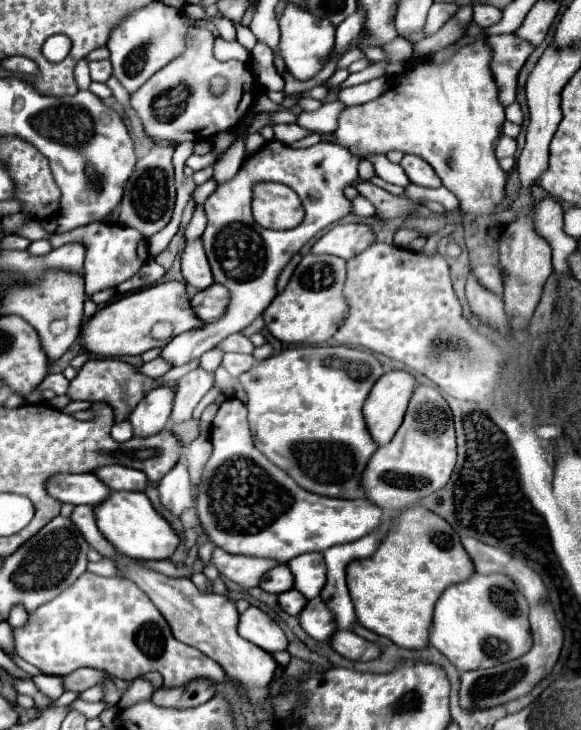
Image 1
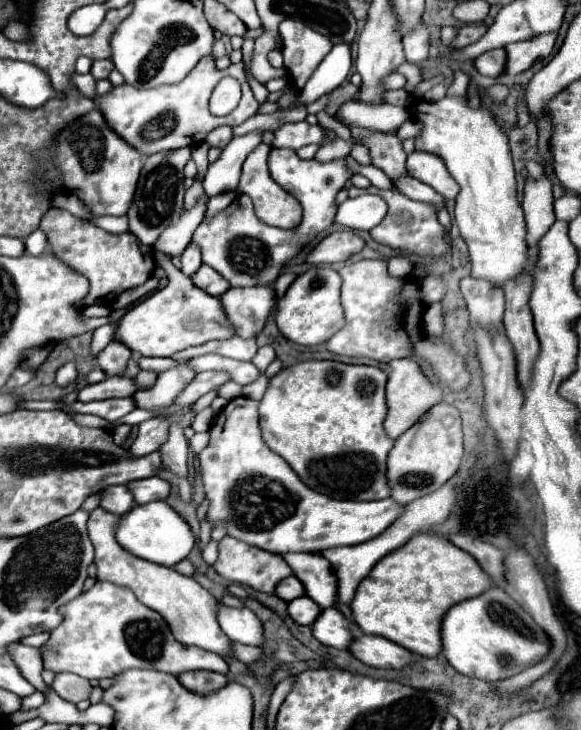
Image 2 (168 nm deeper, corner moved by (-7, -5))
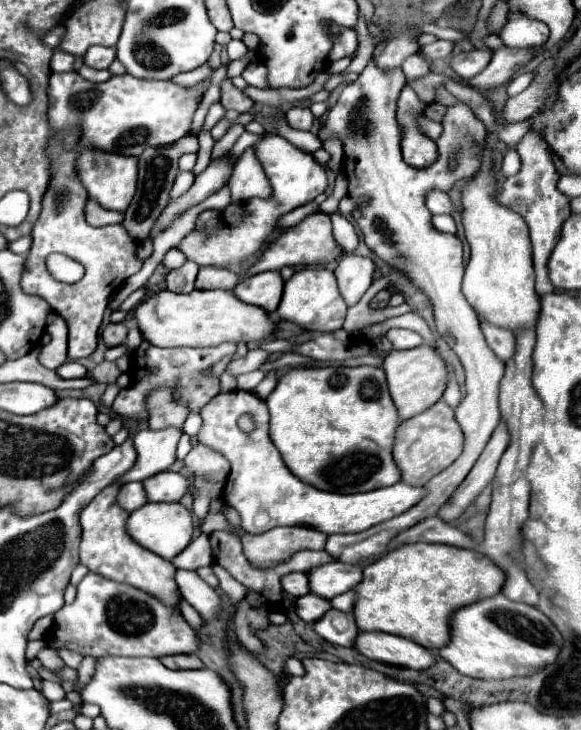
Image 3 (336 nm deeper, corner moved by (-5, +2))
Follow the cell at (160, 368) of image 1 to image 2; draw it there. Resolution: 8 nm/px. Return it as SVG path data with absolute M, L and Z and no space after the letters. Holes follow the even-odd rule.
M106 378L98 384L88 384L78 390L80 402L92 402L92 400L108 400L108 398L120 398L120 396L134 396L138 392L138 384L134 378Z

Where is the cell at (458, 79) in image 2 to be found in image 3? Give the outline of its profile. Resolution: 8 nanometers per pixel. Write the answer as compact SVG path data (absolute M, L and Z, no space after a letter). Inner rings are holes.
M370 61L368 67L364 69L364 73L354 83L344 87L338 103L328 111L326 125L324 125L324 129L320 129L318 137L320 137L320 141L326 141L326 139L340 139L342 141L342 145L344 145L344 165L342 165L342 171L348 177L348 195L350 197L360 197L360 193L362 193L362 197L368 199L360 207L360 211L352 213L354 221L358 223L358 227L360 227L360 231L364 235L364 243L368 245L368 249L372 253L376 253L392 269L402 271L412 281L412 285L430 299L432 309L434 309L434 321L436 321L438 333L450 345L450 349L458 355L458 359L462 361L462 365L466 369L466 397L456 407L456 421L460 423L466 441L464 441L462 455L448 469L444 469L442 473L438 473L436 477L432 477L426 483L428 495L426 495L426 499L422 499L422 503L414 505L410 511L406 511L406 513L402 513L402 515L398 515L398 517L394 517L390 521L374 525L374 527L370 527L366 531L352 533L352 535L330 535L328 537L328 541L326 541L328 547L324 547L324 549L328 549L330 555L338 557L338 561L352 563L352 565L356 565L360 559L384 553L388 541L398 531L412 527L420 519L436 515L436 511L450 499L454 487L458 487L458 483L462 483L462 479L468 475L468 471L472 469L472 465L476 463L476 459L480 457L480 453L484 451L488 439L492 437L494 429L500 423L498 385L500 385L500 379L504 375L504 363L494 355L494 351L490 351L490 347L486 347L486 339L482 335L478 315L474 315L474 309L468 305L468 301L466 301L466 297L464 297L464 293L460 289L462 287L462 275L464 275L462 241L456 235L442 233L442 231L434 229L432 213L426 207L426 193L430 193L430 191L448 192L456 182L474 177L474 173L480 169L480 151L482 151L482 145L484 145L486 129L484 129L482 121L472 113L472 109L466 103L452 105L452 107L448 107L448 113L446 113L446 117L442 121L444 131L442 131L442 135L438 139L438 159L436 159L436 163L432 163L430 167L424 167L424 169L410 167L405 161L402 161L402 155L400 155L400 133L396 131L396 99L398 99L402 87L404 87L404 73L402 73L402 69L380 71L376 67L376 63ZM462 125L464 125L466 139L462 139L462 135L458 135L458 127L462 127ZM451 156L454 156L456 160L454 171L451 171L449 168Z

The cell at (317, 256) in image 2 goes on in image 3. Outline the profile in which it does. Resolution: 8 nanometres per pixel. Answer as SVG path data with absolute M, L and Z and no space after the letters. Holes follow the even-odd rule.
M314 213L308 215L304 221L300 221L294 227L288 227L284 231L280 231L280 235L268 243L262 251L262 257L258 259L258 263L254 263L244 277L252 277L256 273L262 271L270 271L270 269L282 269L282 265L326 265L332 263L340 257L340 247L334 243L332 237L332 223L330 217L326 213Z

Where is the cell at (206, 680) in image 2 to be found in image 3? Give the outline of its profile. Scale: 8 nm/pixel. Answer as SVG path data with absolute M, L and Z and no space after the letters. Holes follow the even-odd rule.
M166 655L166 657L160 657L160 661L170 669L200 669L200 667L204 667L196 655L172 655L172 657Z

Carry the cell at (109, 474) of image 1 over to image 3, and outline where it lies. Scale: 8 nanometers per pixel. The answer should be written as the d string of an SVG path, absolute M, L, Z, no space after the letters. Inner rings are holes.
M162 471L144 481L144 489L148 501L162 501L162 503L176 503L188 493L190 481L182 473Z

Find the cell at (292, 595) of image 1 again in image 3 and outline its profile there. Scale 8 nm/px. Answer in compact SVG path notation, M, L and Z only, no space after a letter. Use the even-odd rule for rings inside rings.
M308 593L296 601L296 613L306 623L316 623L316 619L320 619L328 609L330 609L330 601L314 593Z

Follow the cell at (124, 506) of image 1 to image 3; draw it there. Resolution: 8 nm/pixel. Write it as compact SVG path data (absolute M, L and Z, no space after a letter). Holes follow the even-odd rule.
M146 503L138 511L130 513L126 527L134 541L150 549L152 553L160 555L162 559L172 559L180 551L184 551L186 545L192 541L192 533L194 533L192 515L182 503Z

